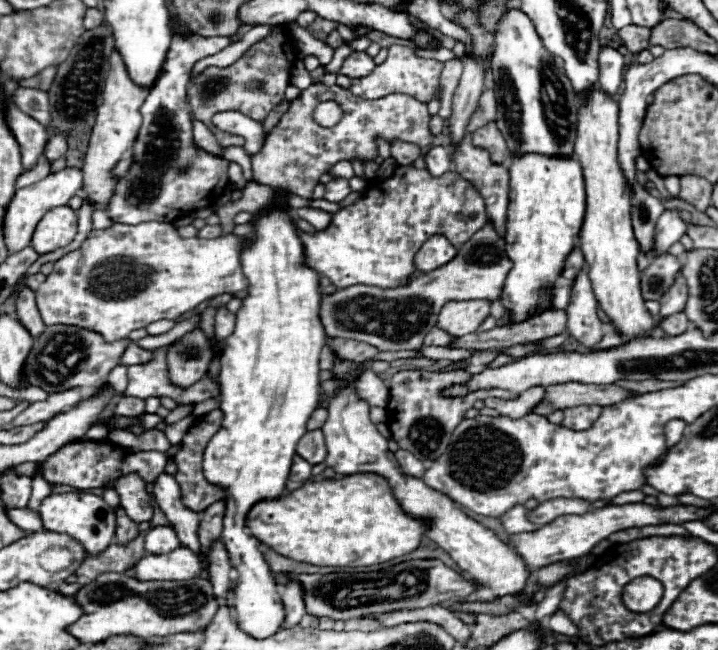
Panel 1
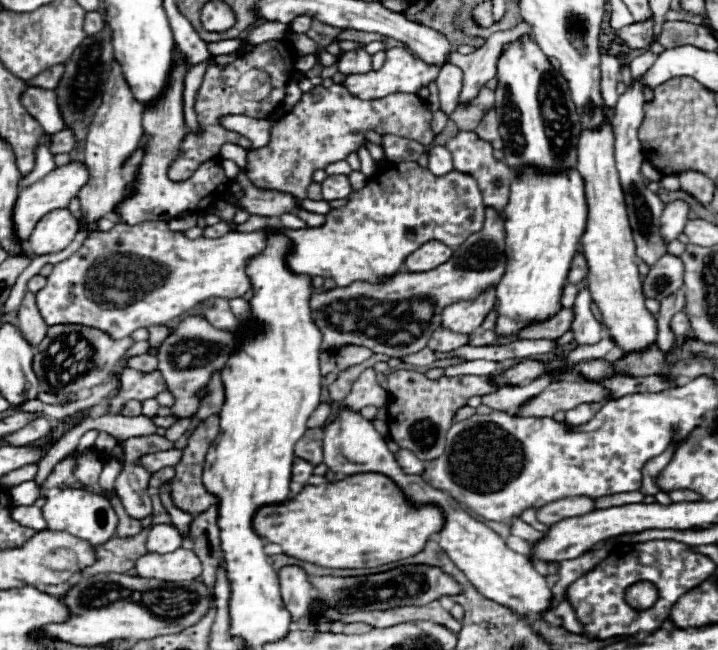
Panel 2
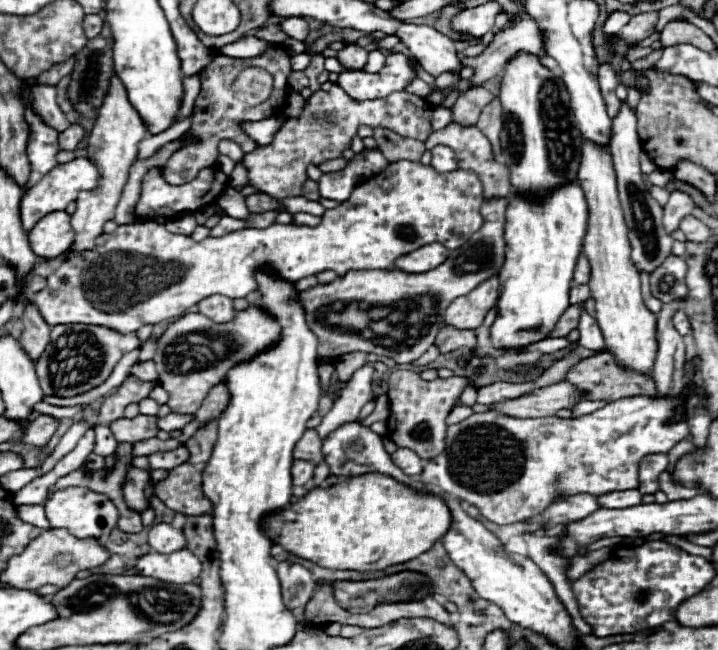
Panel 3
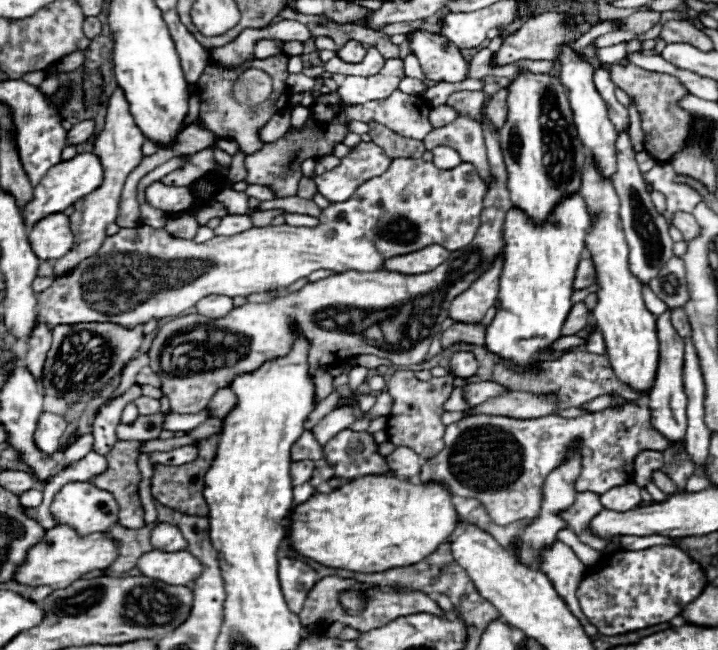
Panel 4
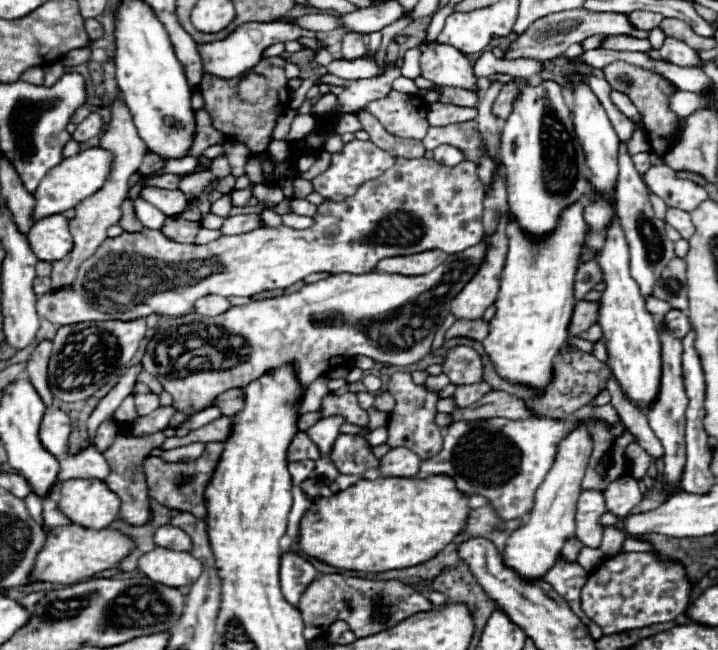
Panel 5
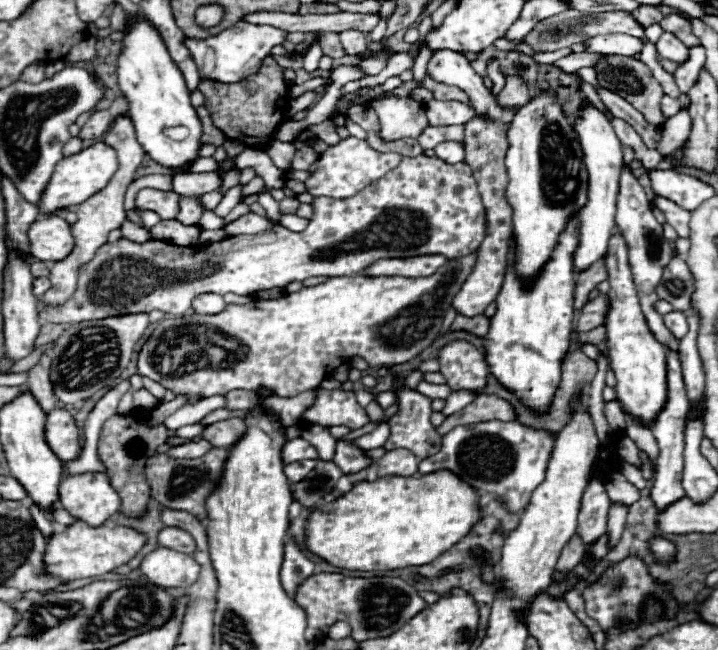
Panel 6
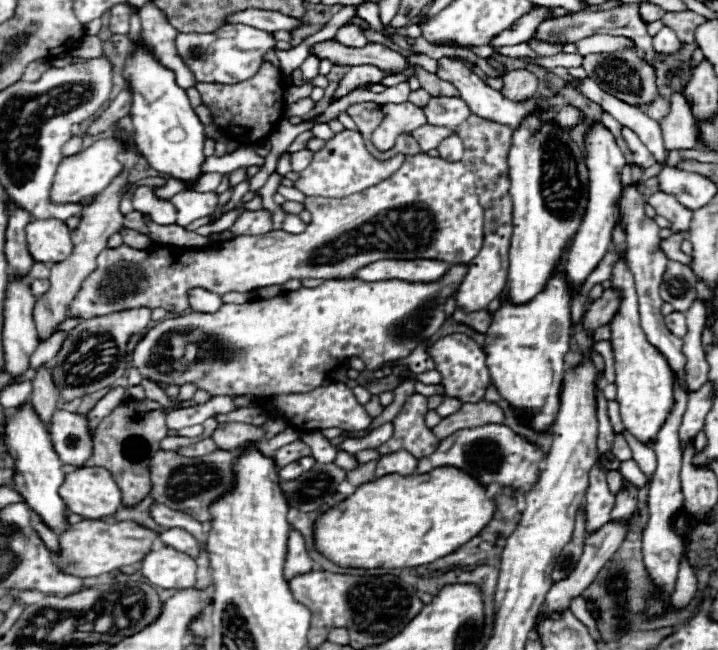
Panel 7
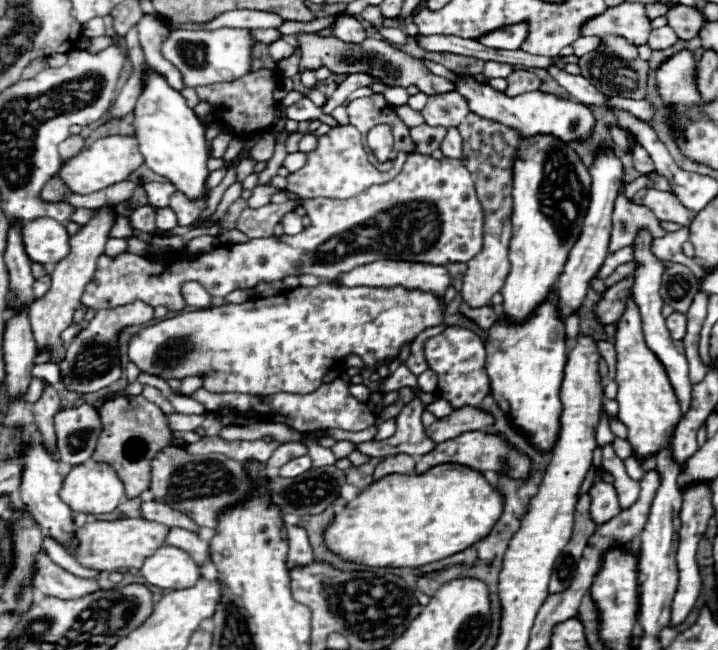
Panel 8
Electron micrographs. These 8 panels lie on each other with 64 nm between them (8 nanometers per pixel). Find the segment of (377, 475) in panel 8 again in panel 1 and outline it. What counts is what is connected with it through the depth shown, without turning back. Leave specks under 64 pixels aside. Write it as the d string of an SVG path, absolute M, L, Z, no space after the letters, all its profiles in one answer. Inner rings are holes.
M398 450L398 452L394 452L394 454L396 454L396 460L398 460L398 464L400 464L400 468L402 468L404 474L422 478L422 474L426 472L422 460L418 460L412 452L406 452L406 450Z

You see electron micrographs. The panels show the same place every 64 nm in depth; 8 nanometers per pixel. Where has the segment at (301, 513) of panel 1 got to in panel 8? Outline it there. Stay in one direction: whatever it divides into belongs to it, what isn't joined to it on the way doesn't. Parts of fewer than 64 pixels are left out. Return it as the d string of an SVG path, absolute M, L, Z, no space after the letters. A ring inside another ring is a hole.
M440 464L438 468L430 468L430 472L424 472L422 476L386 476L386 480L378 480L374 482L370 488L362 490L346 508L342 514L338 514L332 524L326 528L324 532L324 540L326 540L326 546L336 552L338 556L342 556L344 560L350 560L350 562L360 562L360 564L366 564L366 566L390 566L390 568L410 568L410 566L424 566L424 564L432 564L432 562L438 562L438 560L444 560L448 556L454 556L466 548L470 548L472 544L476 544L478 540L484 540L490 530L494 528L494 524L500 520L502 516L502 508L504 508L504 496L494 490L490 486L490 482L480 474L480 472L474 472L472 468L462 468L460 464Z

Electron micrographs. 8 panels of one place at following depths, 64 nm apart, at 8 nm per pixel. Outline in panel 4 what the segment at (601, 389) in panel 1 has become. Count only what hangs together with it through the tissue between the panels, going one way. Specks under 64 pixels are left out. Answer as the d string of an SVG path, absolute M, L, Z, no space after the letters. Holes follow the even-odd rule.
M506 392L466 410L466 416L490 414L506 418L540 418L556 412L556 398L538 398L528 392Z

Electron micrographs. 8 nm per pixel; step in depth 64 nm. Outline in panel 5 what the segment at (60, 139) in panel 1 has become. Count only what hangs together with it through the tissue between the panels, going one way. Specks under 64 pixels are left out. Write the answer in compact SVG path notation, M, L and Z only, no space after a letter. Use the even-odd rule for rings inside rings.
M90 114L82 124L78 124L78 128L72 134L72 138L78 140L78 142L86 142L86 140L90 140L94 136L100 136L102 130L104 130L102 116L100 114Z

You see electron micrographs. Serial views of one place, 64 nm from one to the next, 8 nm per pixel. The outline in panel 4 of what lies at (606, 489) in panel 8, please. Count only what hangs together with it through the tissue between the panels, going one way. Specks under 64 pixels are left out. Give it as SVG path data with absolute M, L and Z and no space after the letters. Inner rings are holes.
M580 492L572 508L564 512L564 520L570 524L570 528L580 538L580 542L594 550L602 550L606 546L606 540L594 536L588 528L592 518L602 510L604 506L600 504L600 496L594 496L594 492Z

